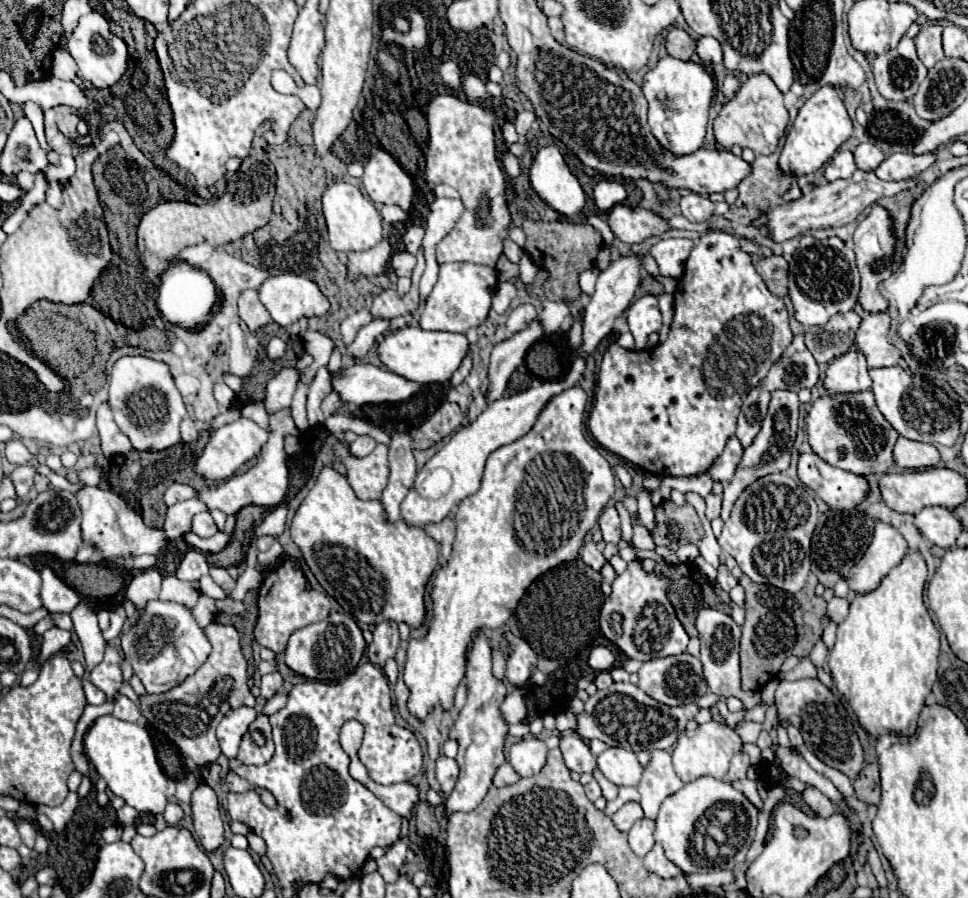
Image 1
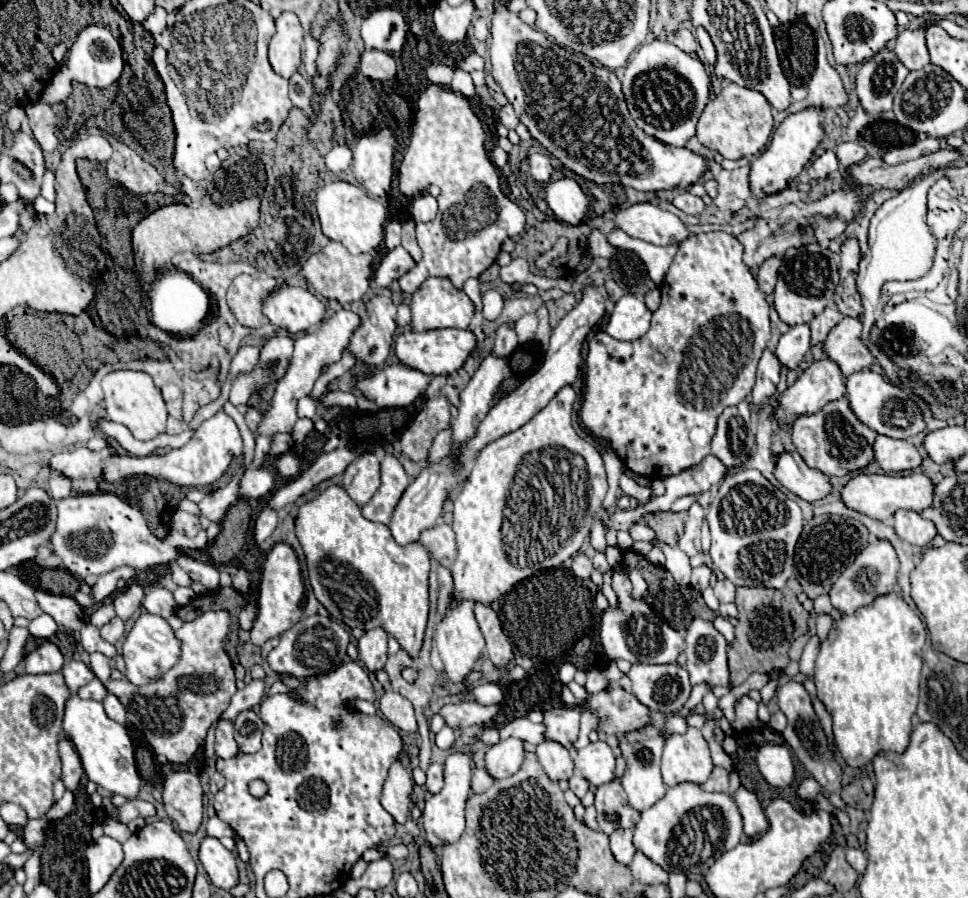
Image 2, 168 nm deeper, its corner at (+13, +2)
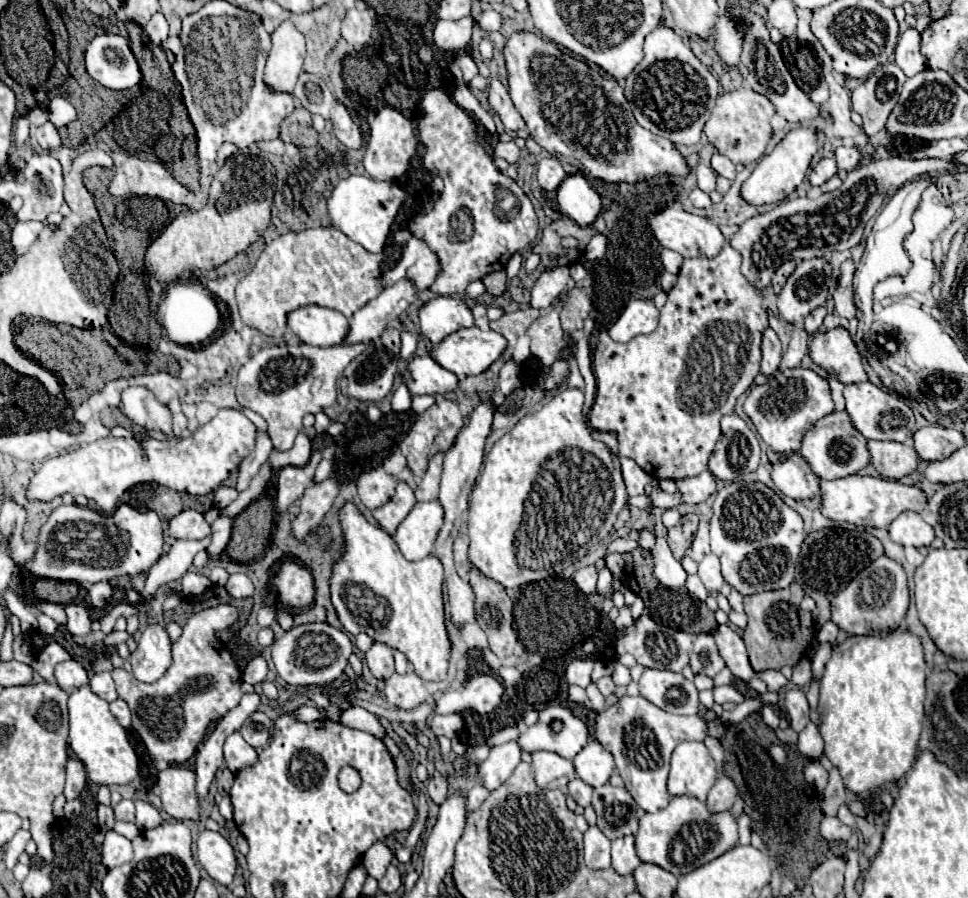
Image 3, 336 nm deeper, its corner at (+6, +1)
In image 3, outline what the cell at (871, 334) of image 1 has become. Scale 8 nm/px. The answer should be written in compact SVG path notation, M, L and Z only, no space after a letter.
M837 327L831 331L819 331L809 343L809 357L827 375L833 375L841 383L861 383L867 379L861 357L849 335L849 331Z

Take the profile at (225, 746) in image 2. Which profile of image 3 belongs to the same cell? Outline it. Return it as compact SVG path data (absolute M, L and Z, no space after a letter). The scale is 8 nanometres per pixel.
M233 733L225 741L225 761L227 767L237 773L243 767L251 767L257 763L257 751L239 733Z

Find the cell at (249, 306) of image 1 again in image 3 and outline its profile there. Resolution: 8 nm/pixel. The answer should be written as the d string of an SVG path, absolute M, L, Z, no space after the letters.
M333 225L283 233L261 251L251 273L237 285L241 319L271 337L283 337L287 315L305 305L335 309L349 319L381 293L381 259L383 255L369 253Z

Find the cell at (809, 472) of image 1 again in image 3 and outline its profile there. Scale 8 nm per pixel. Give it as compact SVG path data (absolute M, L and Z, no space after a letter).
M789 453L781 463L773 465L771 479L775 487L791 499L809 499L819 495L819 477L797 453Z

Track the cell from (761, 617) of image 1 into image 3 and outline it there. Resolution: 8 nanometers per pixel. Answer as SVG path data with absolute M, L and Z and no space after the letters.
M795 585L777 591L765 591L757 595L745 597L745 613L749 617L749 625L743 631L743 641L749 651L749 659L755 671L765 669L781 669L783 665L797 665L801 657L805 657L809 649L809 641L805 639L799 625L799 601L803 599L803 589L795 589Z

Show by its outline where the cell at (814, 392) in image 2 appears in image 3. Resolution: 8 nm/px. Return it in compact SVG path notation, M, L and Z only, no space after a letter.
M793 367L775 371L763 385L753 385L743 403L743 411L771 451L797 453L805 431L833 411L833 401L827 379L811 369Z

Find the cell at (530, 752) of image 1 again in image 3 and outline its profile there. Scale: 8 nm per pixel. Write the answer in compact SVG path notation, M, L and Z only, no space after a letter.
M507 741L499 747L493 747L489 751L489 757L479 765L479 777L483 787L489 791L499 789L511 775L511 771L519 765L521 751L515 741Z

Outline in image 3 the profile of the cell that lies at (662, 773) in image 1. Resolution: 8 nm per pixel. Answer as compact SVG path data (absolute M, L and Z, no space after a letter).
M619 697L617 703L595 715L595 737L615 757L615 769L621 775L635 803L647 813L655 813L669 803L667 773L673 749L681 739L703 741L707 725L699 717L673 715L655 707L645 697Z

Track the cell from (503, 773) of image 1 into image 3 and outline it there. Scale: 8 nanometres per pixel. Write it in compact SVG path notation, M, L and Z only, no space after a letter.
M475 783L471 789L469 789L469 793L467 793L467 811L475 811L475 809L479 809L479 805L487 799L487 795L489 795L489 791L481 785L481 783Z

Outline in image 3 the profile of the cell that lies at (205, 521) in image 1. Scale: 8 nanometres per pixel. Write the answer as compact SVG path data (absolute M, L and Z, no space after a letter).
M181 511L169 521L169 533L175 539L203 539L211 533L209 523L199 511Z

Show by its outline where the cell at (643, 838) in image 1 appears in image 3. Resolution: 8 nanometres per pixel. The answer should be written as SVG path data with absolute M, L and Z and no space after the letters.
M631 835L615 839L611 845L611 859L613 859L613 869L619 875L633 875L633 871L641 865L635 851L635 839Z

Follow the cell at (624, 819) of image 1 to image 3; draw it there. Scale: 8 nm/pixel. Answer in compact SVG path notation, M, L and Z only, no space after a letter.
M609 783L593 791L593 809L597 813L597 827L611 841L635 835L637 823L645 815L625 787L613 787Z

